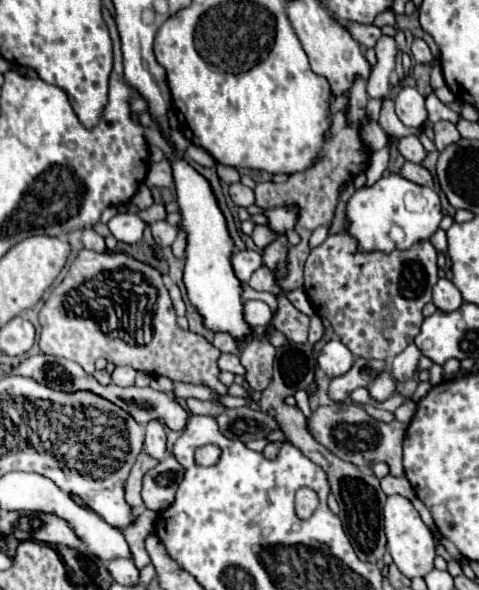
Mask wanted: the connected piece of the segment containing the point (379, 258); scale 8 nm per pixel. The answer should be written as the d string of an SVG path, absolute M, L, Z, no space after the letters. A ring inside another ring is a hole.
M347 234L327 236L327 240L311 250L305 262L305 294L313 306L313 310L329 320L339 340L353 352L353 356L361 358L381 358L391 362L393 356L401 354L421 332L423 324L423 306L431 302L431 290L437 284L437 250L431 242L421 242L409 248L409 252L391 252L385 256L383 252L371 252L369 256L361 256L355 252L355 240Z

